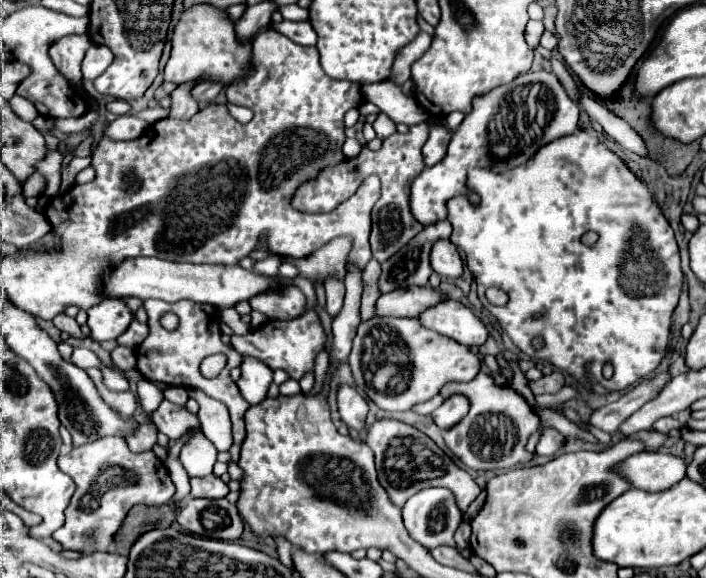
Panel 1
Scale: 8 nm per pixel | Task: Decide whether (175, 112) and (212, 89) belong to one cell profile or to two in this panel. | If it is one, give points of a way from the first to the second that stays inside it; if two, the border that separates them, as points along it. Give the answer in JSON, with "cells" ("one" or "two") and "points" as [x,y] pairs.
{"cells":"two","points":[[195,83],[195,86],[191,87],[190,90],[191,97],[194,98],[196,102],[199,102]]}

